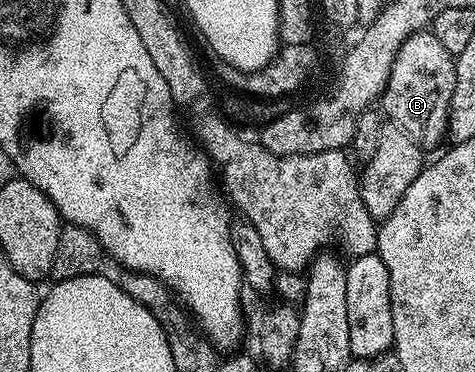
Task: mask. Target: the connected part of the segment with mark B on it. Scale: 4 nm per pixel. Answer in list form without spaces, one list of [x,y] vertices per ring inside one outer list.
[[[430,30],[419,31],[411,35],[403,42],[401,49],[395,54],[395,64],[388,79],[388,85],[384,89],[381,98],[381,111],[394,126],[399,127],[413,142],[424,148],[435,147],[442,141],[443,135],[448,134],[447,122],[451,116],[451,98],[455,88],[455,56],[437,41],[437,37]]]

